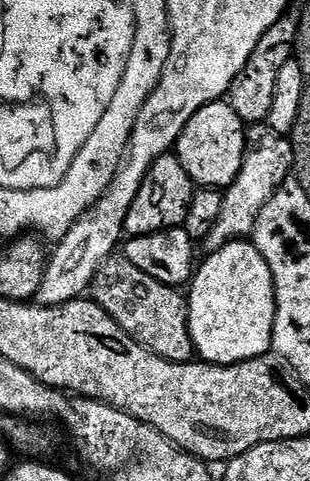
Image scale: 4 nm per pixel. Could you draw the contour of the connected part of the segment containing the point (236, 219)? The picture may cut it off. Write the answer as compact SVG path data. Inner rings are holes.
M253 124L245 131L245 159L235 181L224 191L223 208L219 208L219 220L215 228L203 239L206 251L223 248L227 242L245 240L252 235L259 220L259 212L271 200L271 196L293 174L293 143L288 137L268 124Z

